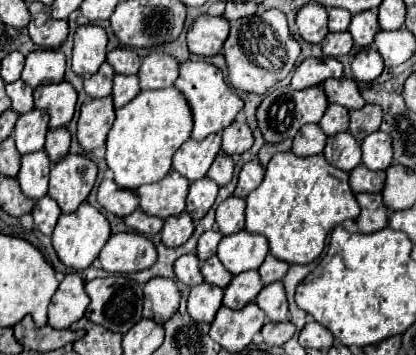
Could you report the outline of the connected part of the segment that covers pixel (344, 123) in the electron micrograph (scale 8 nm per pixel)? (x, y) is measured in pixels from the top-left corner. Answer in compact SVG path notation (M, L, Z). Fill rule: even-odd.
M331 104L327 108L327 112L323 114L319 126L325 132L325 136L333 136L333 134L345 132L349 128L349 110L345 110L345 108L337 106L337 104Z

